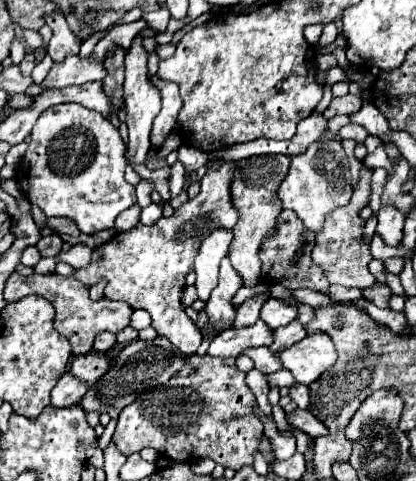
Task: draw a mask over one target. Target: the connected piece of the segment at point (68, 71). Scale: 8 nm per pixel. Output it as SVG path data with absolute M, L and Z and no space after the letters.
M109 44L107 52L103 58L95 60L93 56L81 58L79 54L67 54L67 58L59 64L53 64L53 68L49 70L47 78L43 80L43 88L65 88L65 86L73 86L73 84L85 84L85 82L95 82L95 80L103 80L107 76L105 70L105 60L107 56L111 56L115 52L117 44Z

